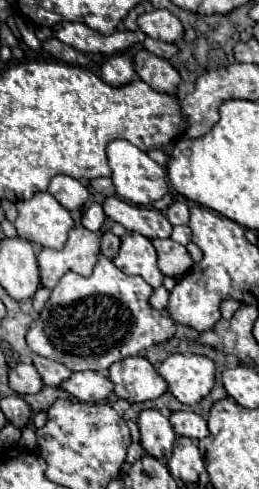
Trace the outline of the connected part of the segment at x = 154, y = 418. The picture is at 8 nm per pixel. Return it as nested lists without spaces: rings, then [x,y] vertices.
[[[143,410],[137,424],[145,452],[155,458],[169,458],[175,442],[175,432],[169,418],[165,418],[159,410]]]

